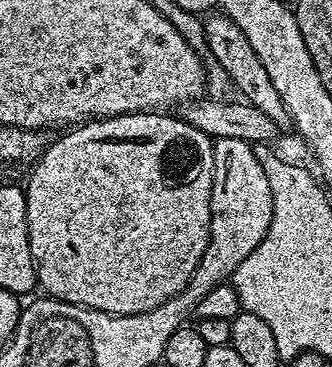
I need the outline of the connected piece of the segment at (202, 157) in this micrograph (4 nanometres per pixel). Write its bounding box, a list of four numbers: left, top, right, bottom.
[24,112,214,314]

